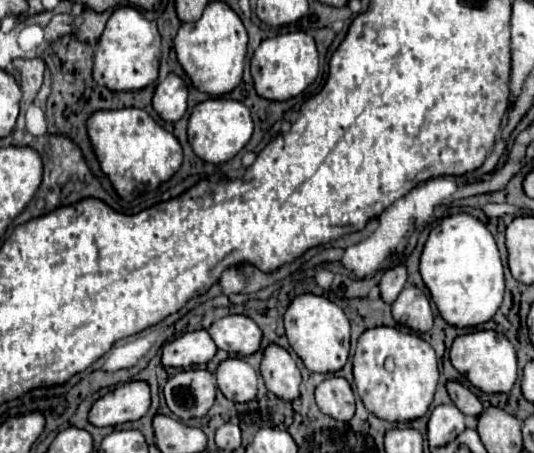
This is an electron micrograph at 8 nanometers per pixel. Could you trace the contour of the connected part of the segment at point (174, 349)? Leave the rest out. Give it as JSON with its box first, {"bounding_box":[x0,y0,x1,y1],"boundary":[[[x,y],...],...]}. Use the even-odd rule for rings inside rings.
{"bounding_box":[162,331,218,367],"boundary":[[[192,331],[180,339],[164,345],[162,365],[166,367],[190,367],[208,363],[216,355],[218,347],[208,331]]]}

